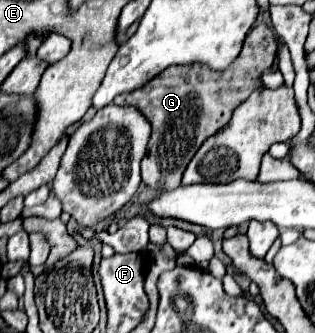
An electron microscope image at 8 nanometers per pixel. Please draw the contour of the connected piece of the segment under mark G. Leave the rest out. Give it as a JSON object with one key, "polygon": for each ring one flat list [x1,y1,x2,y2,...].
{"polygon":[[261,24,247,34,243,50,231,68,215,72,207,68,197,70,195,66,171,66,157,74,153,82,147,82,143,88,121,94,113,100,115,104,137,106,153,126,147,156,141,162,141,176,147,186,155,190,173,190,181,182,185,166,203,140,229,122,231,112,239,102,243,102,253,90,263,88,261,74,271,66,275,50,277,42,273,32]]}

